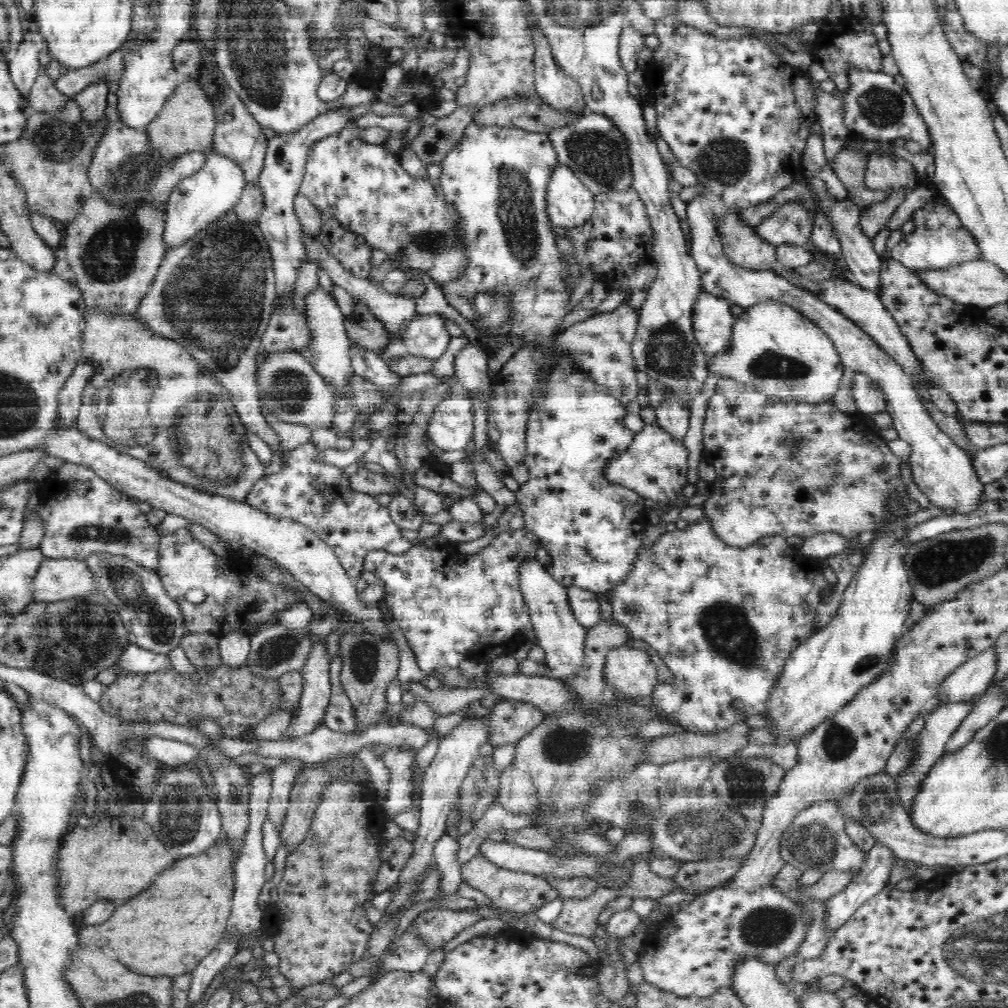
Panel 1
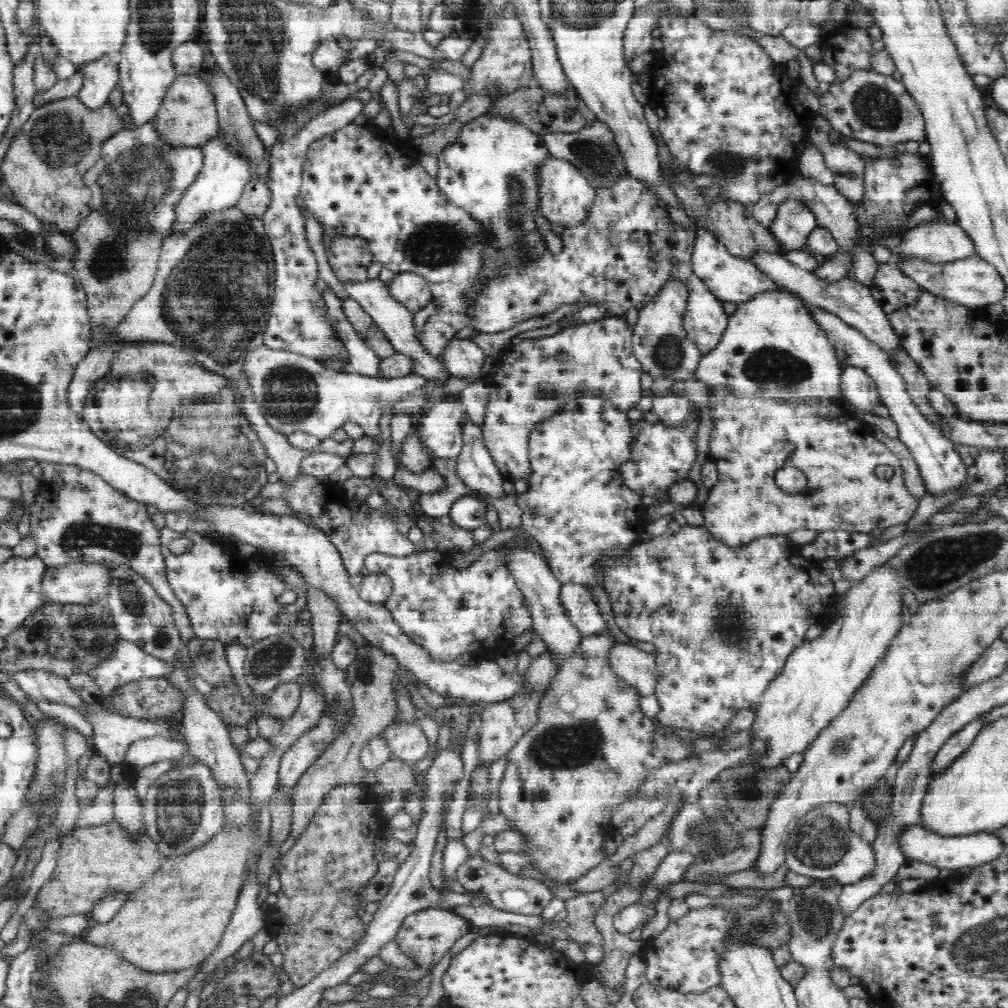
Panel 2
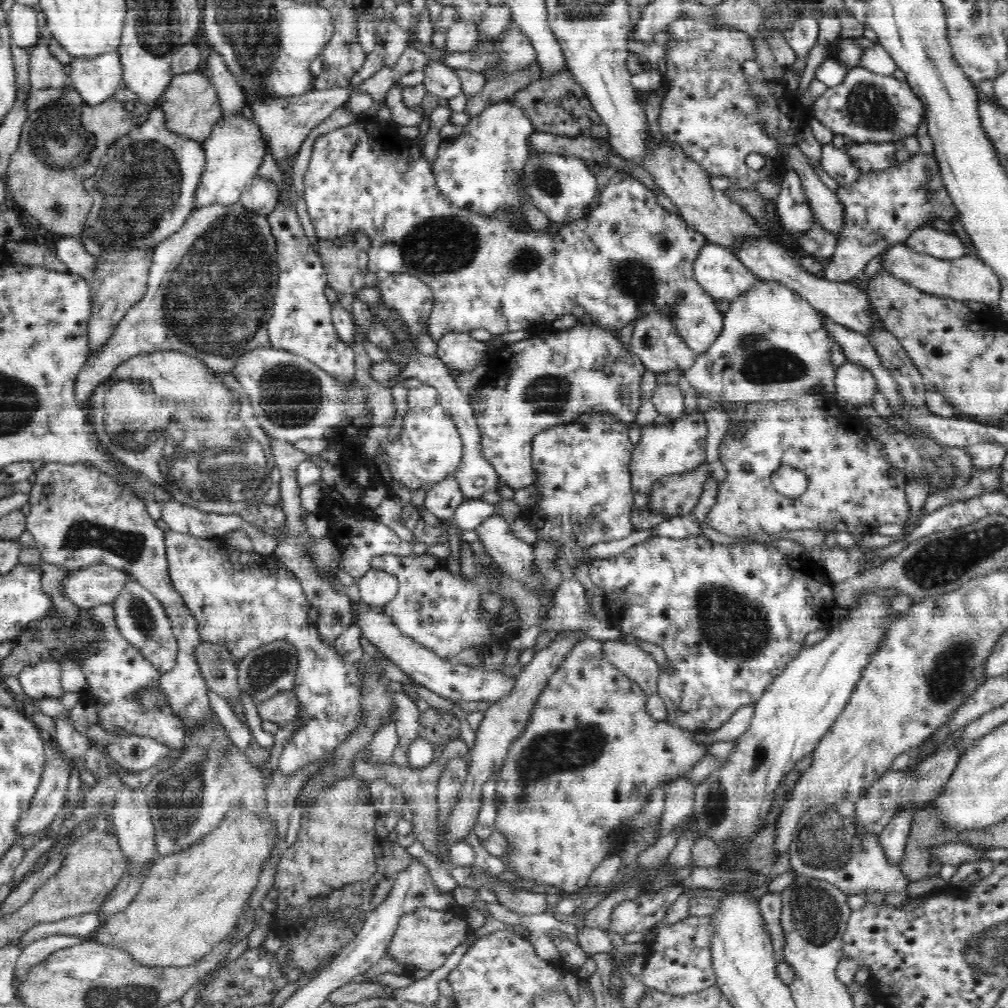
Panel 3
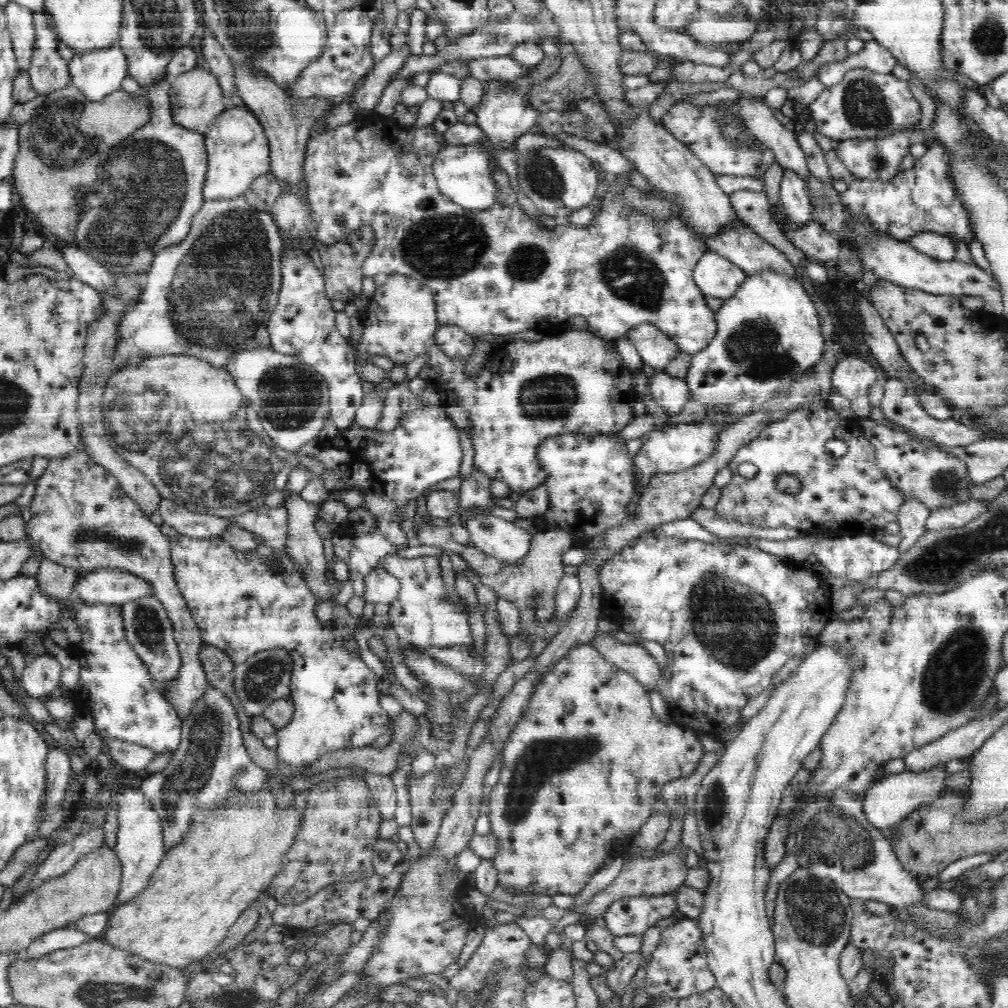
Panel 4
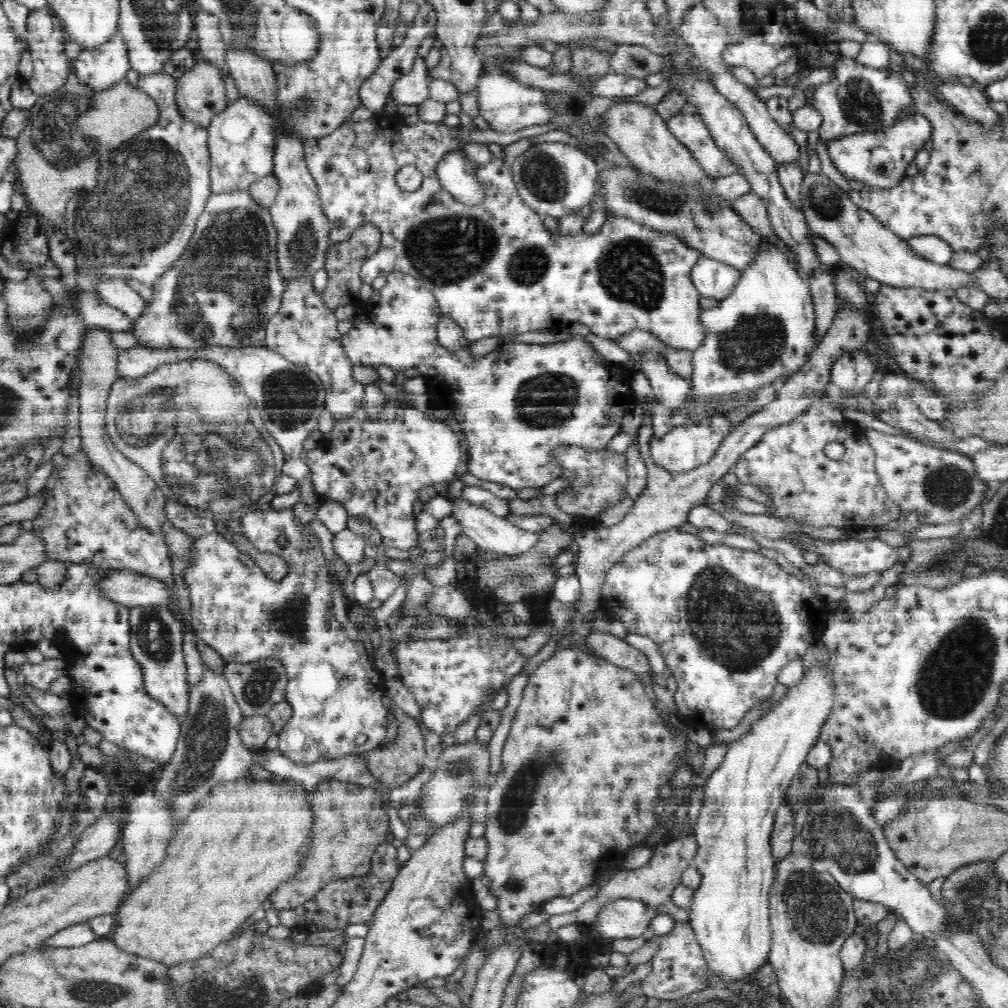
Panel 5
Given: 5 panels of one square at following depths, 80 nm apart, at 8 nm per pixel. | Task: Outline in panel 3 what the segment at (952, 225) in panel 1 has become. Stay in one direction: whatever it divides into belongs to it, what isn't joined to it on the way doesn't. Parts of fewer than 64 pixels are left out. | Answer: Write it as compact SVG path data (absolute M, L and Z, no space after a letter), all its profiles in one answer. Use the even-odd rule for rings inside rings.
M920 228L912 232L904 244L918 253L932 256L939 260L956 260L967 256L973 249L966 239L956 233L942 232L934 228Z

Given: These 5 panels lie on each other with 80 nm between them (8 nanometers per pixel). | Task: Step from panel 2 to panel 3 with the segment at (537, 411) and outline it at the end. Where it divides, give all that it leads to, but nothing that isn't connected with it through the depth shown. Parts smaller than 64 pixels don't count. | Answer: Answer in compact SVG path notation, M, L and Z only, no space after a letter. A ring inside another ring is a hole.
M581 323L568 330L551 330L547 335L504 343L487 354L488 369L472 388L476 390L476 398L470 402L470 391L467 397L480 431L481 458L494 469L500 484L506 484L514 491L534 484L538 474L532 467L531 446L534 436L541 430L577 421L580 415L590 411L612 415L627 425L634 421L641 405L640 382L645 366L630 347L622 345L618 334Z

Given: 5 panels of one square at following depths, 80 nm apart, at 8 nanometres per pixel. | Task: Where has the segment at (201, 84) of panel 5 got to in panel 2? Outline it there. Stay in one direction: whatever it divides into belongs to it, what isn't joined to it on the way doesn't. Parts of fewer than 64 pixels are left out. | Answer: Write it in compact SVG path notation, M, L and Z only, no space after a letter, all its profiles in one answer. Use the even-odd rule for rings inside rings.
M177 75L155 116L155 128L167 144L203 147L218 135L219 115L215 108L215 95L208 82L197 75Z

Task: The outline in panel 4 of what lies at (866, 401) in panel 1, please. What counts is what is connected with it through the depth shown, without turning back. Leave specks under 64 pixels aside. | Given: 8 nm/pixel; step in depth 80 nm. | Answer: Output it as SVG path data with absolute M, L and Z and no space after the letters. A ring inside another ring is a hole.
M859 357L838 360L831 371L833 387L847 399L858 398L876 382L876 369L871 359Z

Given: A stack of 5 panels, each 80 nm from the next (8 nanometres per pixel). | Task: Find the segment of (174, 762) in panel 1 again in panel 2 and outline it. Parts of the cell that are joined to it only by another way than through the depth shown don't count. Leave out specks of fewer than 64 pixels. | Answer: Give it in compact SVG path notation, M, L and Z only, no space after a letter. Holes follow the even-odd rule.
M144 738L128 746L123 764L143 768L160 760L181 760L189 754L188 748L184 741L176 739Z

